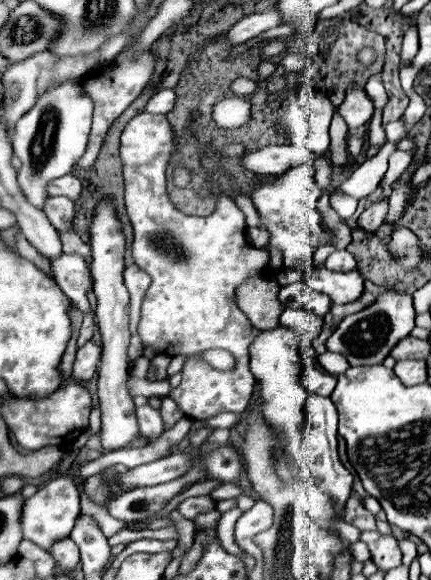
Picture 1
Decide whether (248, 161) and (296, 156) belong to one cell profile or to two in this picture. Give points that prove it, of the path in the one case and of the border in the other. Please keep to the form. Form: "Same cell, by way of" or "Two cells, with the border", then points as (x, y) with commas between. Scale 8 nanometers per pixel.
Same cell, by way of (282, 159)

